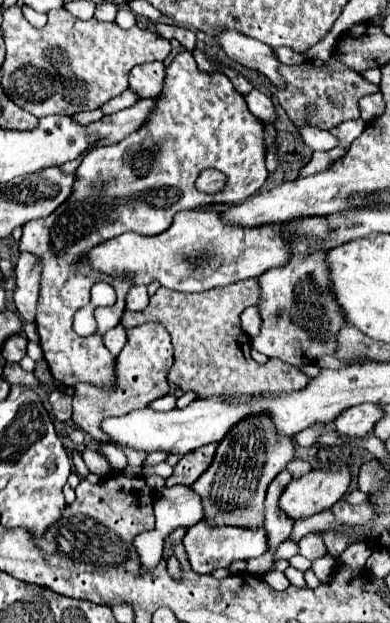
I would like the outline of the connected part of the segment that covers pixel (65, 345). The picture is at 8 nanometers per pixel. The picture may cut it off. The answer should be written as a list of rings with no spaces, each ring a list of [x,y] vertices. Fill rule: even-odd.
[[[189,50],[179,52],[169,66],[165,66],[165,82],[163,92],[157,96],[155,112],[151,112],[151,120],[139,132],[133,132],[131,136],[123,138],[119,142],[123,146],[123,168],[125,176],[111,178],[107,182],[99,182],[99,168],[101,150],[91,150],[79,164],[75,172],[75,188],[71,196],[47,218],[31,220],[23,226],[23,236],[19,242],[21,252],[33,252],[43,260],[43,278],[41,278],[41,296],[39,296],[39,308],[37,308],[37,332],[39,342],[43,348],[43,356],[49,362],[53,378],[63,386],[77,386],[81,382],[95,384],[97,388],[111,390],[115,386],[115,356],[105,348],[103,336],[115,328],[121,322],[123,310],[125,310],[125,294],[133,286],[129,282],[123,282],[121,278],[97,274],[93,268],[79,264],[79,256],[85,254],[89,248],[97,246],[103,240],[115,238],[123,232],[137,232],[145,236],[155,236],[167,230],[173,222],[173,216],[181,210],[195,210],[209,204],[239,204],[253,196],[263,182],[267,180],[267,168],[265,168],[265,144],[263,144],[263,122],[255,118],[243,94],[239,94],[227,76],[223,74],[201,74],[197,70],[197,64],[193,60],[193,54]],[[203,166],[213,166],[221,170],[227,176],[227,186],[221,194],[203,194],[195,188],[195,180]],[[95,282],[107,282],[117,292],[117,302],[113,306],[95,308],[95,320],[97,320],[97,332],[93,336],[79,336],[73,332],[73,316],[79,308],[87,306],[91,302],[91,286]]]

